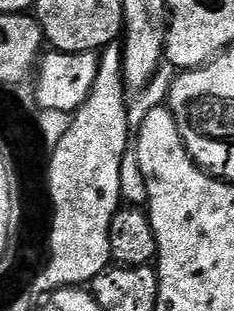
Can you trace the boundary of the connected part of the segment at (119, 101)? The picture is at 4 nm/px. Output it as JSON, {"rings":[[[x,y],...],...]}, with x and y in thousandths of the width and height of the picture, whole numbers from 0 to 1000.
{"rings":[[[487,135],[427,177],[423,238],[389,302],[355,344],[308,376],[312,402],[252,441],[256,486],[226,514],[226,627],[244,650],[244,723],[226,762],[226,823],[201,842],[192,894],[214,929],[325,926],[393,916],[397,897],[440,881],[474,849],[474,714],[504,669],[521,666],[509,547],[526,534],[534,492],[560,476],[560,412],[551,424],[551,354],[543,347],[543,273],[521,225],[530,158]]]}

